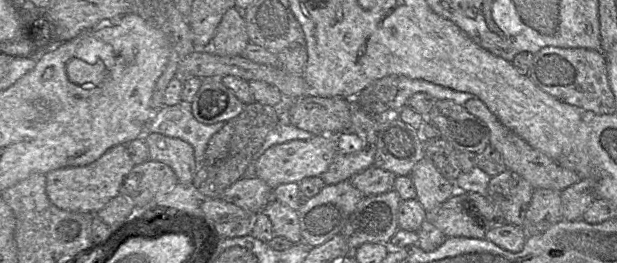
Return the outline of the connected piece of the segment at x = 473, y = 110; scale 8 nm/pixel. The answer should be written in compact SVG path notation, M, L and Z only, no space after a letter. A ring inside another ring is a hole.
M478 98L467 101L463 107L487 126L490 135L489 144L501 154L506 169L519 174L534 190L551 189L561 192L581 180L575 172L559 166L545 154L534 149L526 141L507 129Z

